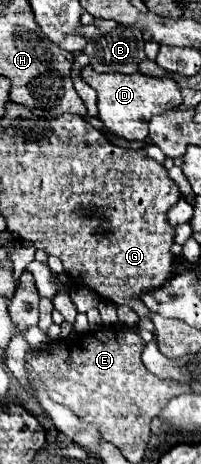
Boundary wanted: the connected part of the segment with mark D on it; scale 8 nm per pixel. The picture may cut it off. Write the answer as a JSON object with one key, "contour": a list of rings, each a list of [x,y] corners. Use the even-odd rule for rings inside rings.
{"contour":[[[91,65],[83,67],[81,75],[97,91],[99,119],[103,121],[103,125],[111,133],[127,141],[143,141],[147,137],[149,119],[163,111],[175,109],[183,101],[179,85],[169,77],[147,77],[143,73],[97,73]]]}

